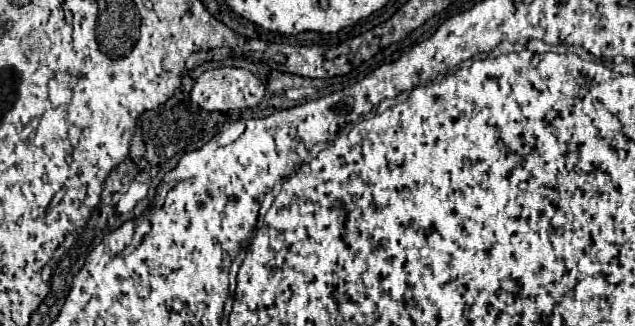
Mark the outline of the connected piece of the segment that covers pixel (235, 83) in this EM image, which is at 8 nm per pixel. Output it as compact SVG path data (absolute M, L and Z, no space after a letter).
M221 66L221 68L215 68L215 70L207 70L203 72L191 92L189 92L189 98L193 98L193 106L201 106L201 110L205 112L227 112L227 110L241 110L241 108L255 108L261 98L265 94L265 86L263 82L253 76L249 70L241 70L241 68L227 68L227 66Z

